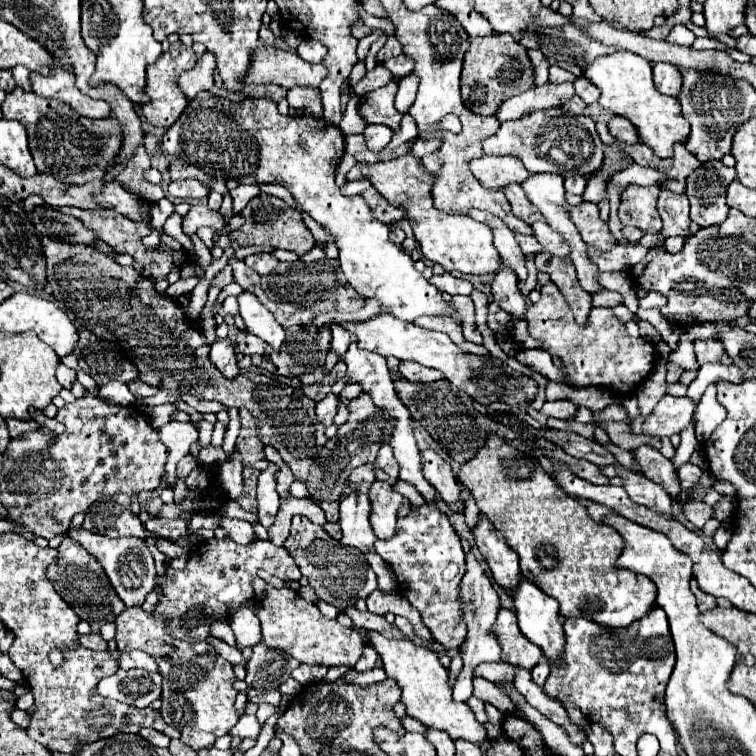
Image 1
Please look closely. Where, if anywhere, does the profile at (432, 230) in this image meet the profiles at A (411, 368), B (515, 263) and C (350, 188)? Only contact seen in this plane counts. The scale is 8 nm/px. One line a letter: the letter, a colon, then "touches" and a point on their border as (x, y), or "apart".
A: apart
B: touches (493, 236)
C: touches (362, 179)

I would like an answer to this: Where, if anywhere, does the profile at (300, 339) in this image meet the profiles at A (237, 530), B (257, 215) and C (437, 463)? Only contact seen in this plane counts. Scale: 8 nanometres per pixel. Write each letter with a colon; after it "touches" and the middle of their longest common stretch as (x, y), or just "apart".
A: apart
B: apart
C: apart

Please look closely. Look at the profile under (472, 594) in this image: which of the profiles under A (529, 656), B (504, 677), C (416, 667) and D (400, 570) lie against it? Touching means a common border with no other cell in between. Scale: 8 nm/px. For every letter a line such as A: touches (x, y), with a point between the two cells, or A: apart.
A: touches (496, 636)
B: touches (484, 662)
C: touches (454, 699)
D: touches (461, 603)

